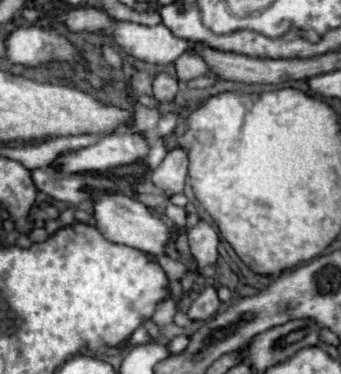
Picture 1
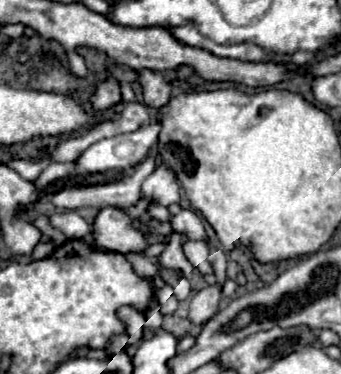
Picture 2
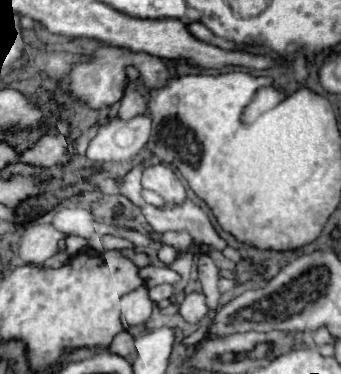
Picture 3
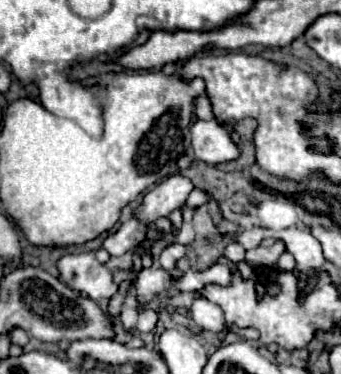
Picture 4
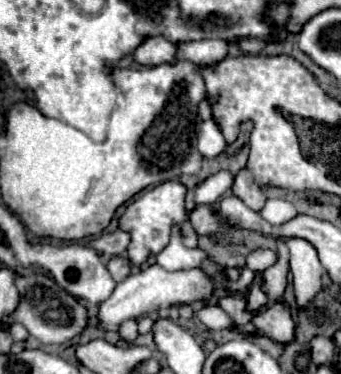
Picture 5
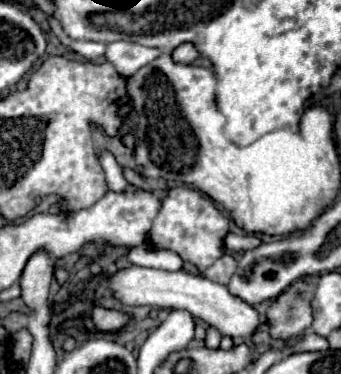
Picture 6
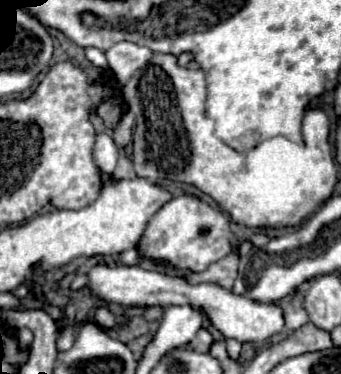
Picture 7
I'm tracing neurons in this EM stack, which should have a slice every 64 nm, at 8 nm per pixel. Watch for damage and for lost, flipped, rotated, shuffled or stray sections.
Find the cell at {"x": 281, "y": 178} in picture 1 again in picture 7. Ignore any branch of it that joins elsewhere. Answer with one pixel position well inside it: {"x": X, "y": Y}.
{"x": 278, "y": 185}

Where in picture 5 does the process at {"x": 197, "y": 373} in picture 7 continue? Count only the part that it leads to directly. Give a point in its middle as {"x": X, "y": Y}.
{"x": 116, "y": 365}

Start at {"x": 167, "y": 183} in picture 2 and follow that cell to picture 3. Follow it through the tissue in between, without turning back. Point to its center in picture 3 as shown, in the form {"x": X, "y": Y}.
{"x": 162, "y": 179}

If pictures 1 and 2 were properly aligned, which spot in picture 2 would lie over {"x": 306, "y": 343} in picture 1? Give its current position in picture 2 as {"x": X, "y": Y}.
{"x": 308, "y": 344}

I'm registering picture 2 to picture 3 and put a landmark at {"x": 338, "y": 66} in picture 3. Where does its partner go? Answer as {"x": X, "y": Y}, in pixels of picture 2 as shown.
{"x": 338, "y": 78}

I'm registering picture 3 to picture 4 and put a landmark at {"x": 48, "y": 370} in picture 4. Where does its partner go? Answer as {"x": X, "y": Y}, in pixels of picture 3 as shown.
{"x": 293, "y": 365}

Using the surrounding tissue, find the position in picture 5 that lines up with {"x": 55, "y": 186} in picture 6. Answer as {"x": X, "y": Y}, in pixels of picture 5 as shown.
{"x": 285, "y": 186}

